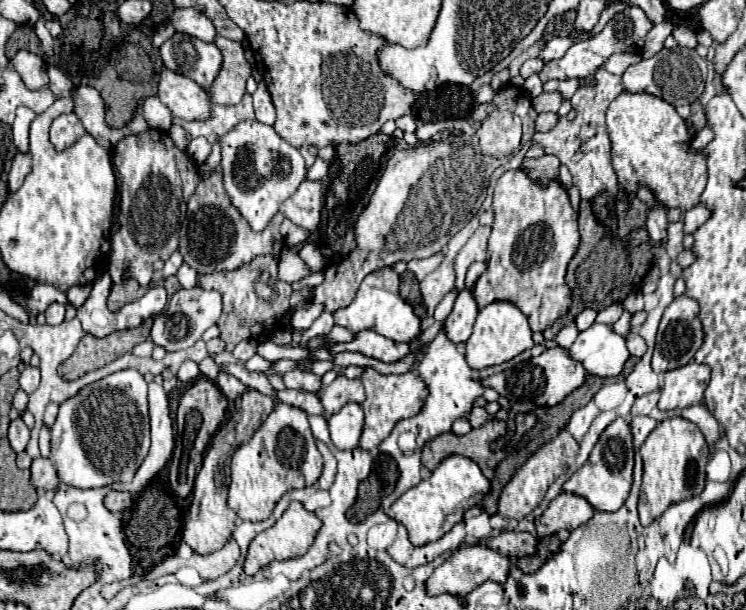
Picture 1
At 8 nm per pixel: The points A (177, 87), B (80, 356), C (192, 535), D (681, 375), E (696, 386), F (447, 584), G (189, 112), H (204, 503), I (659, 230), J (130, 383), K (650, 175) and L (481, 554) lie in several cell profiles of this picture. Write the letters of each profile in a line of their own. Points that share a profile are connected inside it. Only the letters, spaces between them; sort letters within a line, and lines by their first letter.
A G
B
C H
D E
F L
I
J
K

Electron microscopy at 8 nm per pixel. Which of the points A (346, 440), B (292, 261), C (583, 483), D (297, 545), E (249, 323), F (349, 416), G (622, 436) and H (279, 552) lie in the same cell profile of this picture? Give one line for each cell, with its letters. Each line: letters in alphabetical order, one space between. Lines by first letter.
A F
B
C G
D H
E

